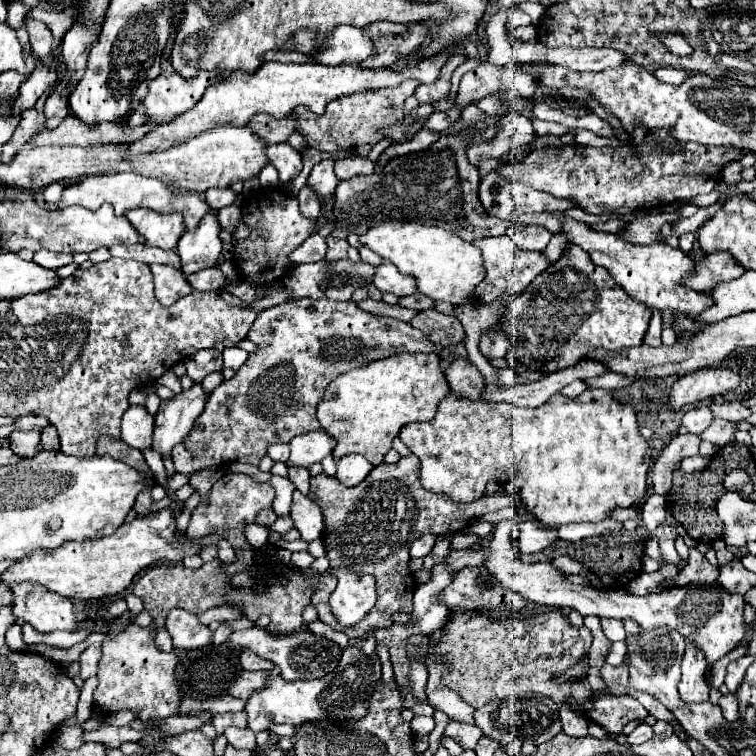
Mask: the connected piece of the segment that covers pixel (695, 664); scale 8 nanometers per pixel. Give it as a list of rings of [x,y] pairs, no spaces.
[[[688,643],[682,659],[682,679],[678,683],[680,699],[684,703],[708,701],[710,685],[706,683],[706,671],[708,671],[706,659],[702,659],[702,653]]]

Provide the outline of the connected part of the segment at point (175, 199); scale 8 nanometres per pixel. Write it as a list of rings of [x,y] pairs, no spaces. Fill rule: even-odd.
[[[112,173],[112,175],[90,175],[82,179],[76,185],[70,185],[64,189],[62,199],[56,205],[48,205],[46,209],[62,209],[68,205],[82,205],[90,209],[98,209],[102,203],[110,203],[118,215],[124,215],[124,211],[134,209],[134,207],[148,207],[158,213],[182,213],[184,225],[188,231],[196,229],[198,223],[202,221],[204,215],[212,213],[212,207],[206,203],[206,199],[194,191],[172,191],[166,187],[160,179],[154,177],[144,177],[136,173]]]

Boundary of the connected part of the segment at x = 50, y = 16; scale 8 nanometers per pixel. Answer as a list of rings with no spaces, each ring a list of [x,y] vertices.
[[[32,7],[32,9],[28,9],[26,17],[42,21],[42,23],[52,31],[52,37],[54,37],[54,49],[60,45],[60,39],[62,39],[62,35],[66,33],[66,27],[70,27],[70,17],[66,15],[66,11],[58,11],[58,9]]]

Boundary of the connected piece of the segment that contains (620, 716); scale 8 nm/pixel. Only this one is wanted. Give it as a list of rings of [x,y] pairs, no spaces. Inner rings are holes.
[[[604,691],[584,703],[584,713],[608,733],[622,733],[630,721],[642,721],[648,715],[648,711],[634,697],[612,697]]]

